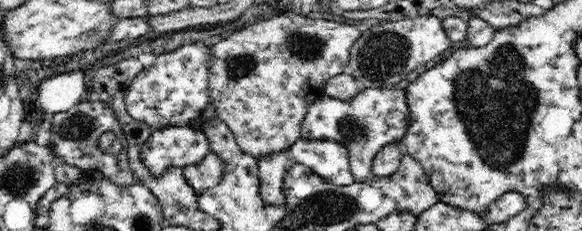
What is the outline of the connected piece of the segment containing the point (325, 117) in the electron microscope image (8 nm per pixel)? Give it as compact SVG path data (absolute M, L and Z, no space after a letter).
M368 87L358 91L350 100L326 95L316 98L305 109L301 138L309 142L342 143L349 154L351 173L355 181L362 183L372 174L373 161L380 149L392 143L402 145L410 127L410 107L405 89Z

